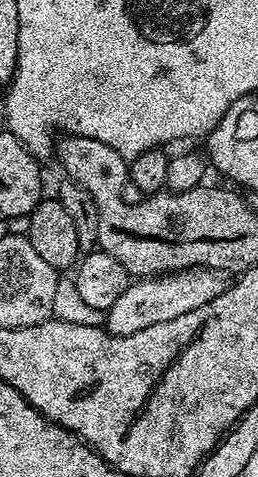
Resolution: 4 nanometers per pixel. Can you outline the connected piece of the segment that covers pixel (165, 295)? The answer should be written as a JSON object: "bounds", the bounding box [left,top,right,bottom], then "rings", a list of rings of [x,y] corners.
{"bounds":[106,266,230,336],"rings":[[[195,266],[193,270],[173,270],[171,274],[158,274],[155,278],[142,278],[129,281],[126,292],[114,300],[114,304],[106,312],[106,329],[109,334],[130,336],[134,332],[142,332],[142,328],[151,328],[153,324],[166,324],[166,320],[174,320],[186,312],[194,312],[194,308],[202,308],[202,304],[210,304],[214,296],[222,296],[230,285],[227,273],[218,270],[206,270],[203,266]]]}

